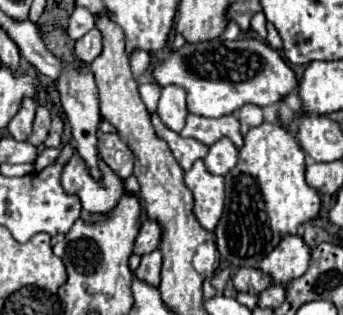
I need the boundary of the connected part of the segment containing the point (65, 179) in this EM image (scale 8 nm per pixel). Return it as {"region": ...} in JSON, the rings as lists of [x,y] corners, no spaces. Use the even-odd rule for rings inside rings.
{"region":[[[75,154],[61,176],[63,188],[67,192],[77,194],[81,198],[83,208],[91,214],[109,212],[123,194],[123,180],[119,180],[117,174],[103,160],[99,162],[99,168],[103,172],[103,178],[95,180],[87,172],[85,162],[79,158],[79,154]]]}

